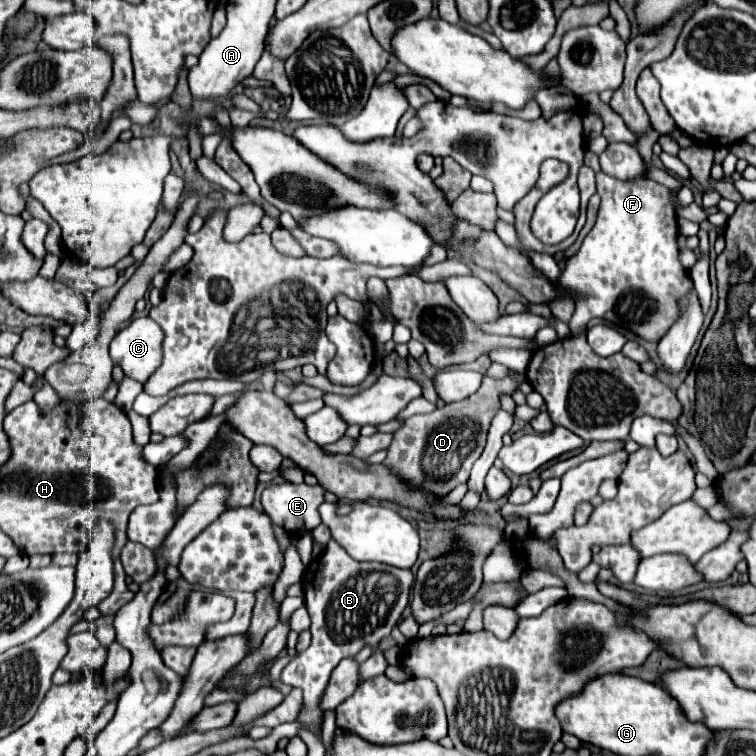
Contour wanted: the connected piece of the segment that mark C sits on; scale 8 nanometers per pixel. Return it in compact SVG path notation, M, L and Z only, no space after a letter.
M152 318L132 320L110 342L110 358L124 374L140 384L160 366L162 330Z

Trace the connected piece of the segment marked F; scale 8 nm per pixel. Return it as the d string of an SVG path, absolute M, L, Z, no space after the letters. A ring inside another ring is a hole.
M602 170L596 174L596 184L602 198L598 220L584 238L580 250L572 258L568 258L566 268L558 278L562 288L568 290L576 302L570 328L578 330L580 326L586 326L590 318L602 318L612 326L634 332L646 342L658 342L664 338L664 332L668 332L668 328L672 328L672 324L680 318L678 300L686 298L688 292L692 292L692 278L678 256L680 250L676 210L670 200L668 188L648 178L626 182L616 180Z

